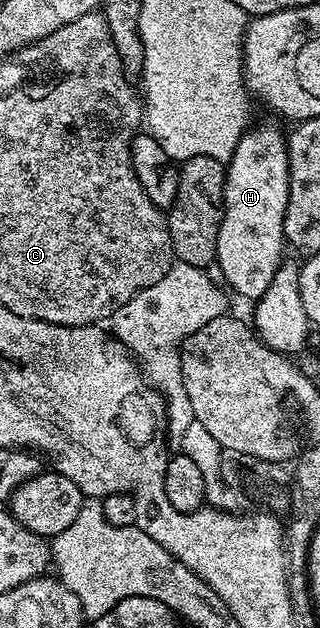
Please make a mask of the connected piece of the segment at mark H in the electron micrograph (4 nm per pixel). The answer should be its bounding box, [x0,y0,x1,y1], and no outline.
[216,124,289,302]

